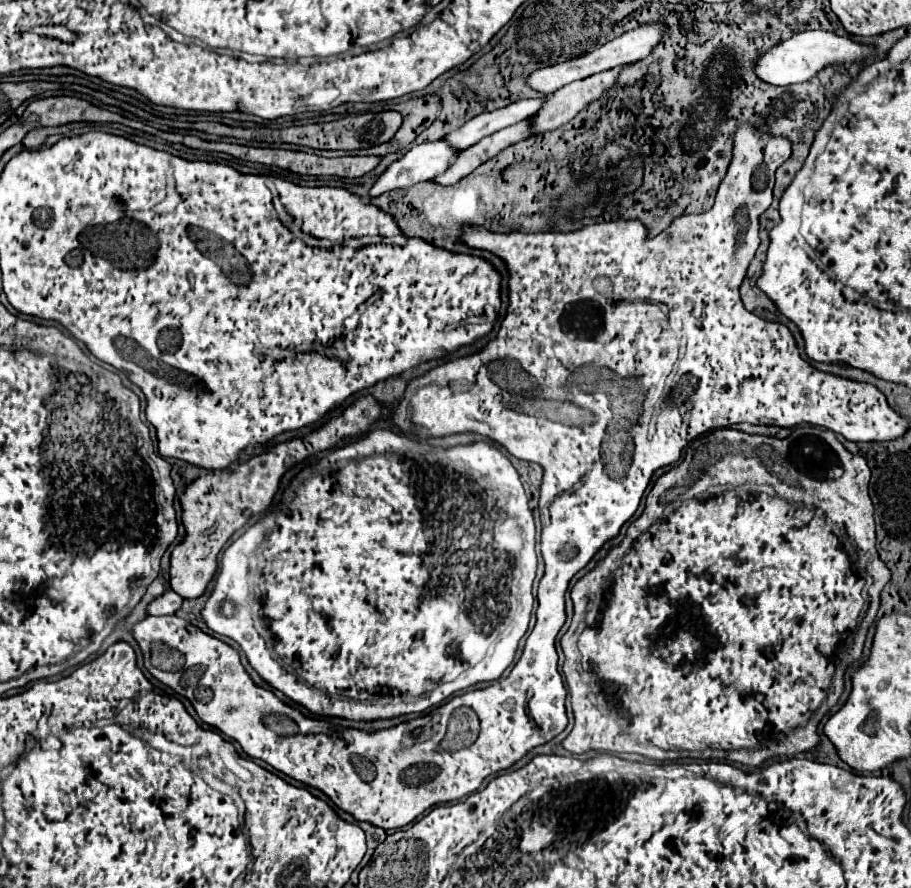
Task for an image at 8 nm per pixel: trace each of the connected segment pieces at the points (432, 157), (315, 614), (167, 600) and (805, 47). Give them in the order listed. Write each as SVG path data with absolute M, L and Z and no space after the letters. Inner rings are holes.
M447 138L417 144L379 176L369 194L379 196L395 188L409 188L417 182L431 180L443 174L443 170L451 166L451 158L457 158L457 154L461 154L461 150L455 150Z
M373 428L373 430L371 430L365 438L361 438L359 442L349 444L347 448L337 448L337 450L329 452L327 456L323 456L321 460L313 462L313 464L309 466L309 472L311 472L311 474L309 474L309 476L303 480L303 484L297 488L297 494L295 494L295 498L287 504L287 510L285 510L285 512L283 512L283 510L281 510L281 512L271 512L265 520L261 520L261 522L257 522L255 526L251 526L239 540L235 540L235 542L225 550L223 560L221 560L221 566L219 566L219 576L217 576L215 590L211 592L211 598L207 600L205 610L203 610L203 620L205 620L205 624L207 624L215 634L223 634L223 636L235 638L237 644L241 646L241 650L245 652L249 664L259 672L259 676L261 676L263 680L267 680L273 688L281 690L285 696L289 696L291 700L295 700L297 704L309 708L311 712L315 712L315 714L319 714L319 716L341 716L341 718L351 718L351 720L367 720L367 718L377 718L377 712L379 712L379 718L391 718L391 716L399 716L399 714L407 714L407 712L421 712L421 710L425 710L425 708L437 704L435 698L433 698L433 700L429 698L429 694L431 694L441 682L457 680L457 676L459 676L461 672L465 672L467 668L479 664L481 660L485 660L485 664L487 664L487 668L489 668L489 674L485 676L485 680L497 680L497 678L505 672L505 668L513 662L517 644L519 644L521 636L525 634L525 630L527 630L527 626L529 626L529 614L531 614L531 606L533 606L533 604L531 604L531 602L533 602L531 584L533 584L533 580L535 580L535 570L537 570L535 524L533 524L531 510L529 510L529 506L527 506L527 494L525 494L523 484L521 484L521 480L519 480L519 474L517 474L517 470L513 468L513 464L509 462L509 458L507 458L503 452L499 452L497 448L493 448L491 444L487 444L487 442L473 442L473 444L467 444L467 446L453 446L453 448L435 448L435 446L427 446L427 444L421 444L421 442L413 442L413 440L409 440L407 436L397 434L397 432L389 430L389 428ZM459 548L461 548L461 552L481 550L481 554L459 554ZM255 592L259 592L259 596L263 594L263 598L259 598L259 602L261 602L261 618L256 619L255 606L259 606L259 602L257 602L257 594L255 594ZM225 602L231 602L231 606L233 606L233 616L225 616L225 614L223 614L223 608L221 608L221 606L223 606ZM265 636L267 636L267 638L269 638L269 636L273 638L275 650L267 650L267 642L263 642ZM389 688L393 688L393 696L395 696L395 700L399 700L399 702L387 702L387 704L369 702L373 694L381 694L381 692L387 694Z
M167 590L165 594L161 594L159 598L155 598L151 604L149 604L149 608L147 608L147 612L149 614L153 614L153 616L165 616L165 614L175 614L179 608L181 608L181 604L183 604L183 596L179 596L179 594L175 594L173 590Z
M809 30L809 32L799 32L793 38L777 44L771 48L767 54L763 54L757 60L755 74L775 86L787 86L787 84L797 84L797 82L807 82L811 80L817 72L821 72L827 66L837 66L837 64L855 64L863 62L871 56L875 56L875 46L871 44L859 44L849 38L837 36L835 32L825 32L825 30Z

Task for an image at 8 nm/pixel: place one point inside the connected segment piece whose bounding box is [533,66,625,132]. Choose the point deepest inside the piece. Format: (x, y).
(567, 102)

